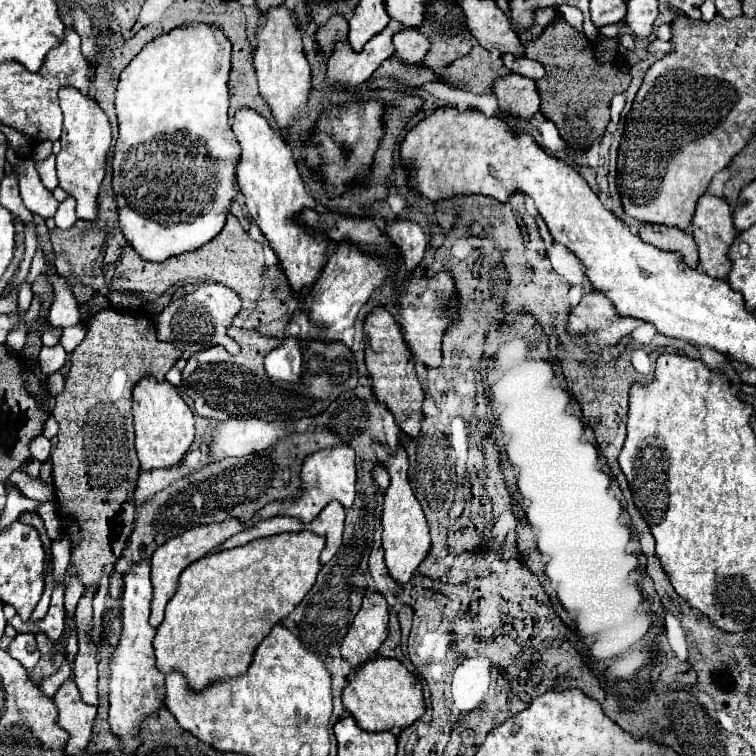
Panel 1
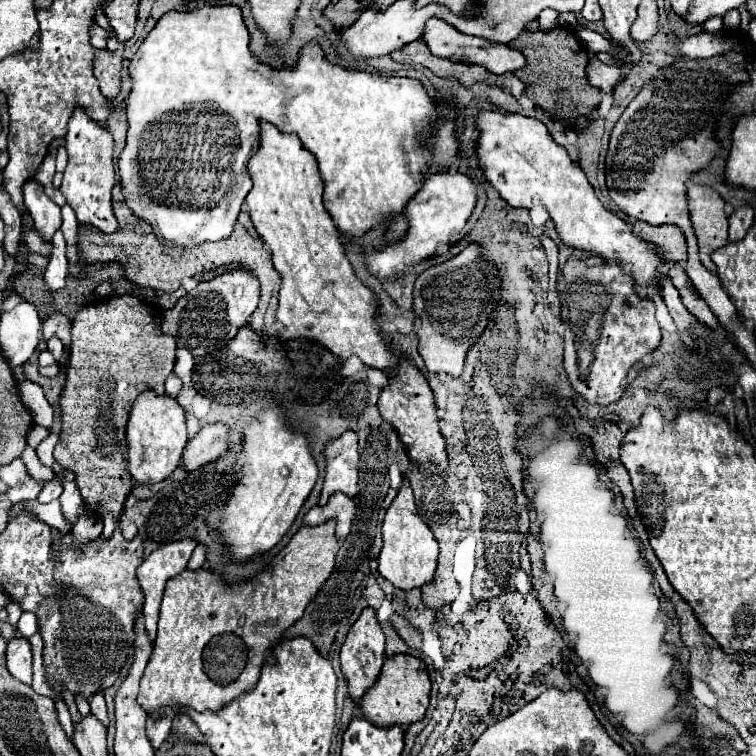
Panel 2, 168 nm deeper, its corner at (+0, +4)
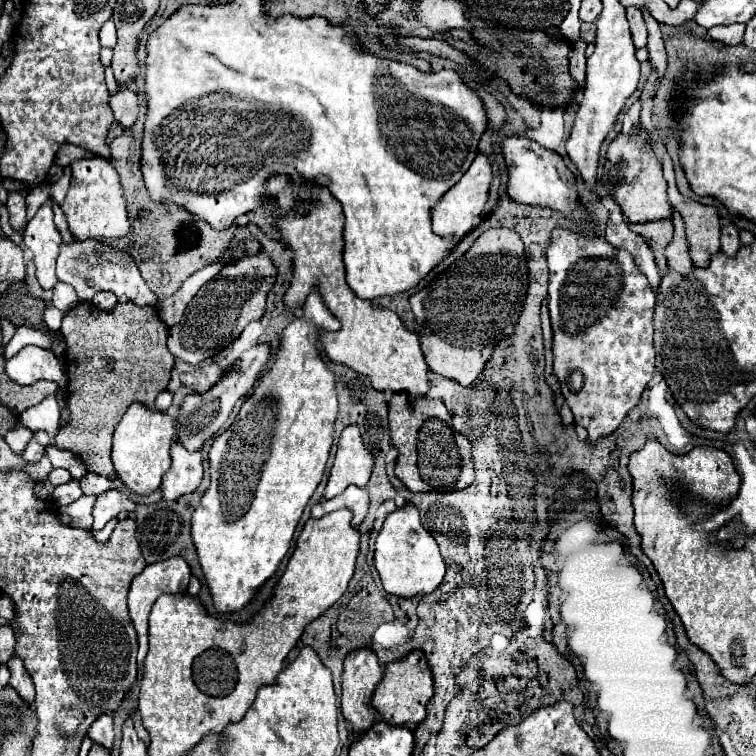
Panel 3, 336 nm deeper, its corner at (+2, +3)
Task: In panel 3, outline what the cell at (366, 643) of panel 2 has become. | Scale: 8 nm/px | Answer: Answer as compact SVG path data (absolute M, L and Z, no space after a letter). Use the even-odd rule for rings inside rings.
M370 649L352 651L342 673L342 715L354 733L368 731L378 711L372 707L372 693L382 679L382 667Z

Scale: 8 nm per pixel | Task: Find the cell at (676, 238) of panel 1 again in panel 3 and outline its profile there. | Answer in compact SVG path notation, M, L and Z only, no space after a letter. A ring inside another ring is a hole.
M650 221L650 223L628 223L628 227L642 235L648 245L652 247L654 255L656 255L656 265L662 273L668 271L668 265L666 265L666 257L664 257L664 249L666 245L672 241L672 235L674 235L674 227L670 221Z

